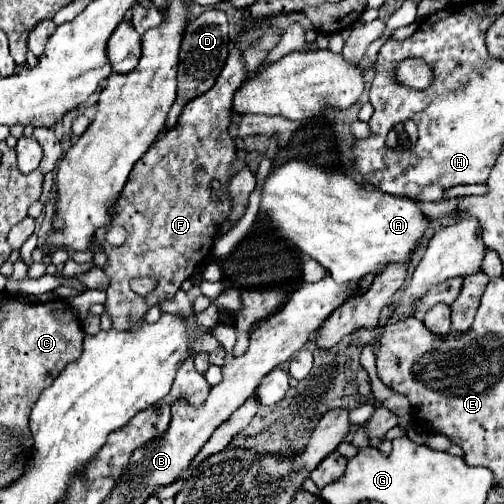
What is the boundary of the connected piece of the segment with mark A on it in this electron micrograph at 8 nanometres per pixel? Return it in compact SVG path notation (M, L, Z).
M304 159L272 165L262 183L258 221L268 221L272 231L276 231L286 243L298 247L304 255L316 259L332 273L334 281L342 285L360 281L368 273L380 273L394 261L408 261L426 231L426 217L412 199L384 193L372 185L358 185L334 167L316 167Z

